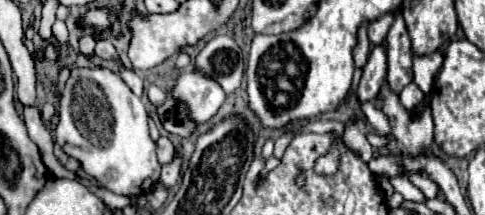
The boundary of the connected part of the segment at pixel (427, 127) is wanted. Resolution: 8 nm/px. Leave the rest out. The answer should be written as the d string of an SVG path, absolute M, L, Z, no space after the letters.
M384 82L380 88L382 98L382 112L392 122L392 132L396 142L406 152L420 152L430 150L433 140L434 124L429 102L426 103L425 111L419 118L412 118L412 114L400 104L398 92L390 92L390 86Z

